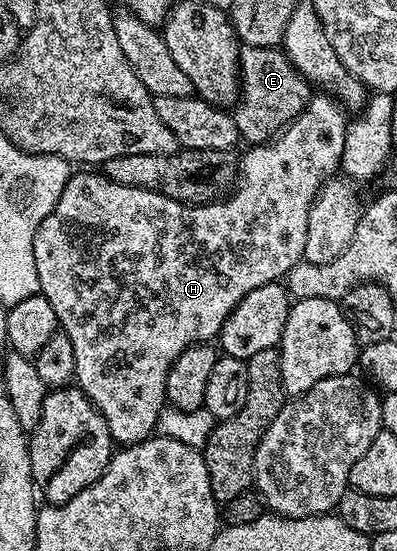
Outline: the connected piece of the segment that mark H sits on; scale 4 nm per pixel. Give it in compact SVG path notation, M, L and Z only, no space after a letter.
M311 95L306 108L284 131L278 133L274 139L267 140L265 144L253 145L249 149L250 156L241 157L236 187L225 198L215 200L212 204L181 204L178 200L156 194L152 190L120 186L120 182L112 182L98 170L78 170L71 175L64 186L64 194L60 194L56 206L48 214L48 218L40 222L34 235L36 274L40 278L38 291L44 298L48 298L48 302L52 302L59 329L66 332L68 338L72 338L72 351L76 354L74 379L77 387L94 403L96 410L100 410L104 422L108 422L110 437L114 439L115 445L139 444L141 440L149 440L155 435L158 419L167 407L166 383L168 370L172 370L172 362L176 362L176 358L180 358L180 354L184 354L184 350L188 350L193 344L213 341L232 310L246 294L265 283L281 281L300 263L304 254L304 241L308 239L308 210L312 210L312 202L319 190L342 167L347 123L347 113L334 96Z

